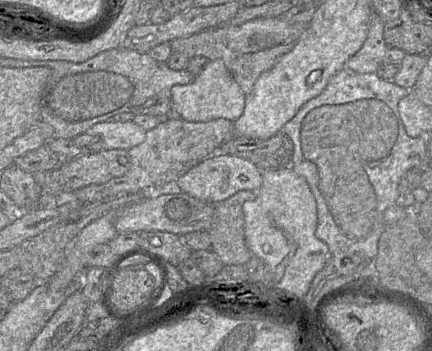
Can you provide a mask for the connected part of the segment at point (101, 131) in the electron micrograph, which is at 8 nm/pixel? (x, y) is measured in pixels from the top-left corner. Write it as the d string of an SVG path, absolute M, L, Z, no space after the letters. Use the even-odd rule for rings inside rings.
M104 121L94 124L87 133L99 136L104 143L104 149L129 150L145 140L146 130L133 121Z

